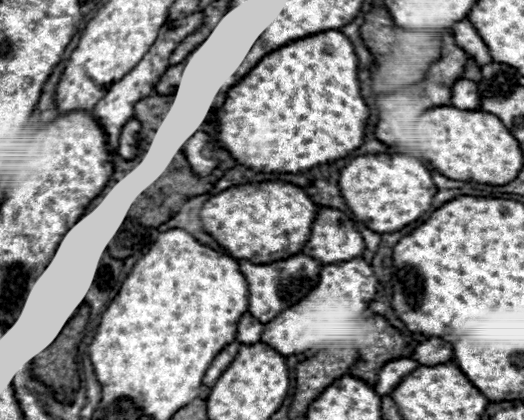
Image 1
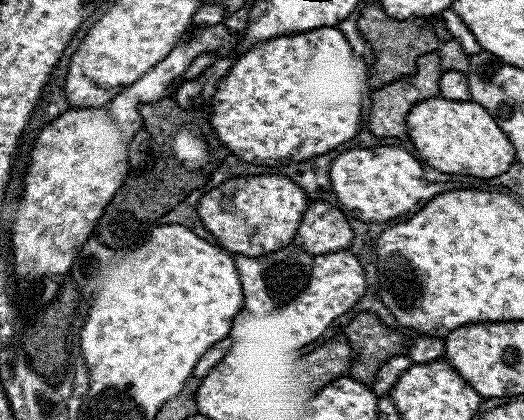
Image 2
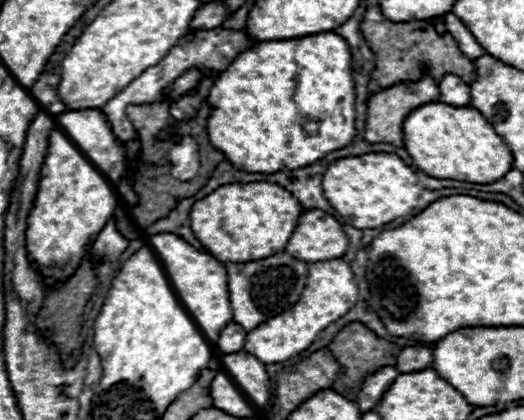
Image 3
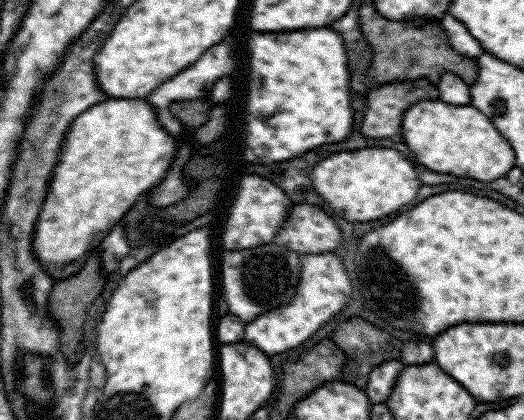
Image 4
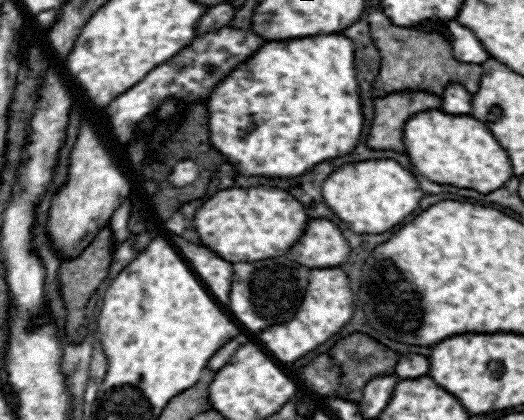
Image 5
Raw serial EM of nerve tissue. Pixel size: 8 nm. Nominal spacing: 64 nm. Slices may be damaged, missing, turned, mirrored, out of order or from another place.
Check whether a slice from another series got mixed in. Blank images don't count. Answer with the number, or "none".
none

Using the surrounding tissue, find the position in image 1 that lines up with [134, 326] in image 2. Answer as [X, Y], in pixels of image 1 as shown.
[145, 334]

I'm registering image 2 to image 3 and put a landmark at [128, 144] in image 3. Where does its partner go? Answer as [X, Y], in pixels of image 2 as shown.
[139, 137]

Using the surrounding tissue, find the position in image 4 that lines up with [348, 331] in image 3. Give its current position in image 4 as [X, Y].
[348, 322]

